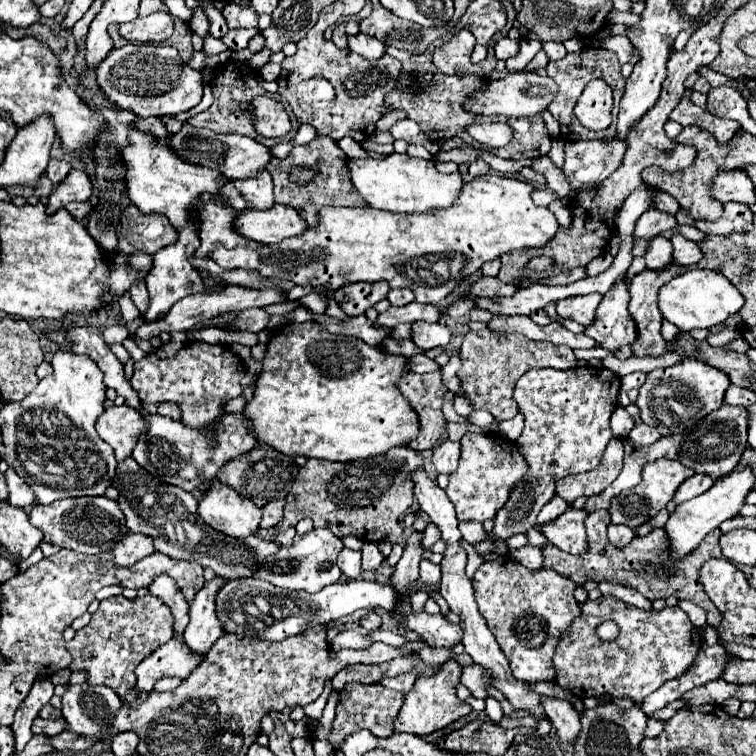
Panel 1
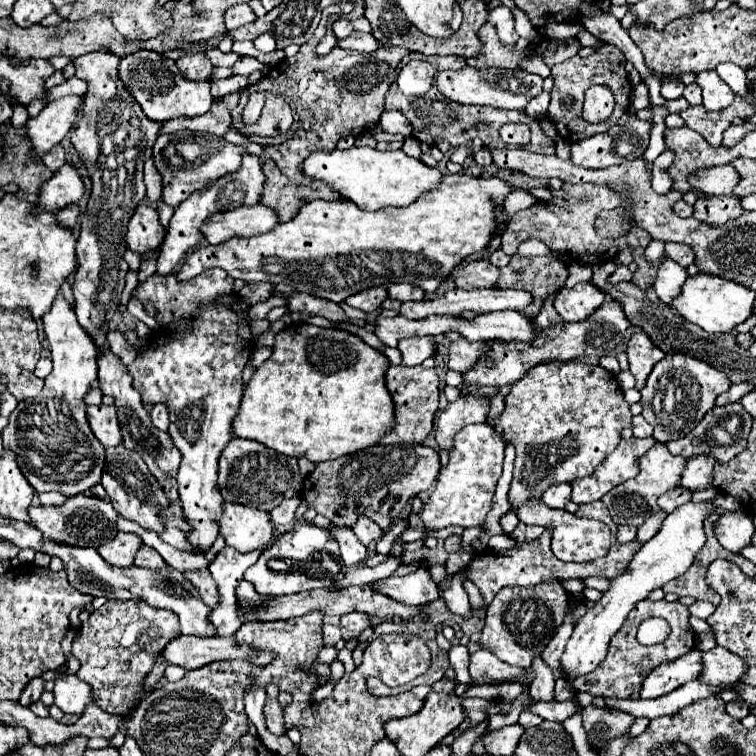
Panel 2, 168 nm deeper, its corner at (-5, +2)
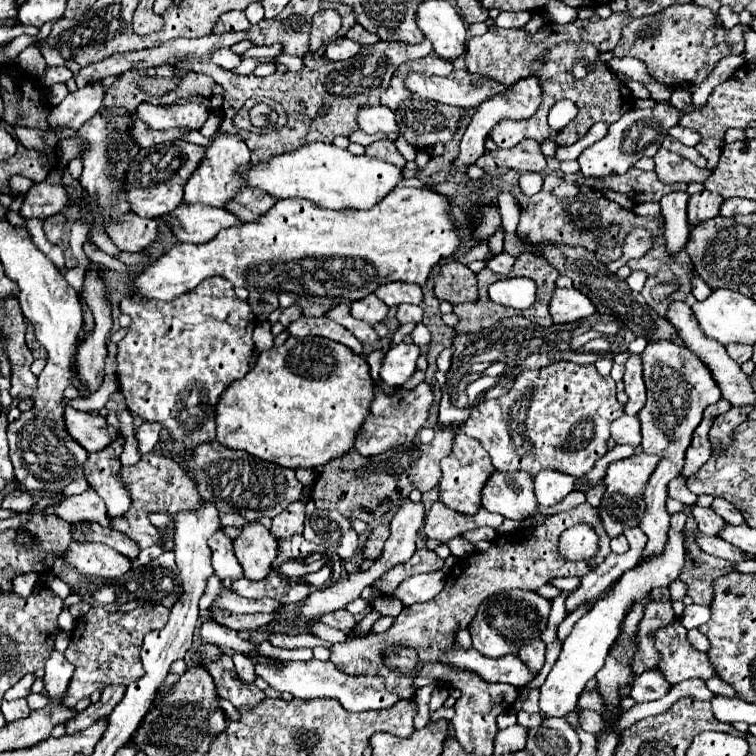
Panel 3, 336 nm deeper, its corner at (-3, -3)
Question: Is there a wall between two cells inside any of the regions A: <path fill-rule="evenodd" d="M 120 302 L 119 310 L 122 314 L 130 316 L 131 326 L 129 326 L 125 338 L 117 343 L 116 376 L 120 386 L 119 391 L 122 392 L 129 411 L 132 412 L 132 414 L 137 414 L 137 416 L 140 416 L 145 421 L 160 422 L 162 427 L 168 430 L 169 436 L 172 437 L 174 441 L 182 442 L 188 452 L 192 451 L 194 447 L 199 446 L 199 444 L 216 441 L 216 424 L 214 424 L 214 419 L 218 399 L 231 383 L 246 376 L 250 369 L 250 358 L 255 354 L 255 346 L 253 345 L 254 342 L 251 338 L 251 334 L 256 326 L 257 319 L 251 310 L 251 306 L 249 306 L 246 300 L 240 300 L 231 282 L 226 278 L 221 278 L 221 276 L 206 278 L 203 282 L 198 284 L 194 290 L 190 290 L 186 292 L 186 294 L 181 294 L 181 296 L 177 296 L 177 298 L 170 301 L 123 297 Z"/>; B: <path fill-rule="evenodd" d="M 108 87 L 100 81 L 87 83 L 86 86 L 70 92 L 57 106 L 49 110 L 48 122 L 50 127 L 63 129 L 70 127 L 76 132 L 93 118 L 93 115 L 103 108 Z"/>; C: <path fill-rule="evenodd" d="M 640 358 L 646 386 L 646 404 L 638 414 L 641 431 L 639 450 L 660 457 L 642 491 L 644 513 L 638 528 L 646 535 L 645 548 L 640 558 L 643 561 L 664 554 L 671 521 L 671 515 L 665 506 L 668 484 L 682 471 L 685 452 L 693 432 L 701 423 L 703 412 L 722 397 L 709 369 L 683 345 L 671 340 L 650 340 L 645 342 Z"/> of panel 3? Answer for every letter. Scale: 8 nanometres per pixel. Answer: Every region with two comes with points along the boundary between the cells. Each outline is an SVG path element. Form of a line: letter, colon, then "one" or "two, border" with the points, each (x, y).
A: one
B: one
C: one

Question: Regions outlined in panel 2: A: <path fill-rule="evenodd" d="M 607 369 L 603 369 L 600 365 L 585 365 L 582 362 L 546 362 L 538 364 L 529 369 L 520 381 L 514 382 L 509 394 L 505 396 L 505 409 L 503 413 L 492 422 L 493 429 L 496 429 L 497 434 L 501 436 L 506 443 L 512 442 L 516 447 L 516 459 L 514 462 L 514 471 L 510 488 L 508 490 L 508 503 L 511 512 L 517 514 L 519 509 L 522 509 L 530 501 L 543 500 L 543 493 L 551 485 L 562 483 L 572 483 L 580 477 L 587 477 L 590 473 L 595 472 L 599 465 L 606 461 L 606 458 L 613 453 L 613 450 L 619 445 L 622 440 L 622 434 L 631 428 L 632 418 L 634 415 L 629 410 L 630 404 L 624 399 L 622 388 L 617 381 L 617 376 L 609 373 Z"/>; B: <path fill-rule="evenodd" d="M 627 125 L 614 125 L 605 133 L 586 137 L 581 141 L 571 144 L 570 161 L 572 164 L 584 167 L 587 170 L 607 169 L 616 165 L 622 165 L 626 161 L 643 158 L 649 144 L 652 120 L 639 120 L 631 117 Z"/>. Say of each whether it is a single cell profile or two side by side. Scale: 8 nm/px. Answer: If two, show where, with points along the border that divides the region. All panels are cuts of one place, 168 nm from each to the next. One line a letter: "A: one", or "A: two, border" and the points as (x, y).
A: one
B: one

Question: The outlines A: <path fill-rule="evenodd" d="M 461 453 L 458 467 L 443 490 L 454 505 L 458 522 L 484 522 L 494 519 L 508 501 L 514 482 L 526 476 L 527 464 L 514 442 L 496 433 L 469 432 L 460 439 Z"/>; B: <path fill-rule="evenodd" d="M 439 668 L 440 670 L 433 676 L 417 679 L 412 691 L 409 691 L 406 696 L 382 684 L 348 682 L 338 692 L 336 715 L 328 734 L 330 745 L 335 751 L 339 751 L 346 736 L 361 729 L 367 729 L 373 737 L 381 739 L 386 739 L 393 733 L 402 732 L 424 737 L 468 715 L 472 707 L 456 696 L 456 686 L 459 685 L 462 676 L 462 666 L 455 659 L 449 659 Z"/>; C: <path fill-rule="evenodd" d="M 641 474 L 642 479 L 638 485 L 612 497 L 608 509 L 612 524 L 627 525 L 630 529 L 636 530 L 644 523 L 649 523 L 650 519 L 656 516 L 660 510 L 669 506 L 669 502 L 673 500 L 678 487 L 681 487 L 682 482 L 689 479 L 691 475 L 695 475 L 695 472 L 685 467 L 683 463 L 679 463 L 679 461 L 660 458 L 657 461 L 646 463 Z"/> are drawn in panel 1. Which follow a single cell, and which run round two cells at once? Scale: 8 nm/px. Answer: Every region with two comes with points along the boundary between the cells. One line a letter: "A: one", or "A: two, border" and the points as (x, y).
A: one
B: two, border (405, 696), (393, 719), (393, 732)
C: one

